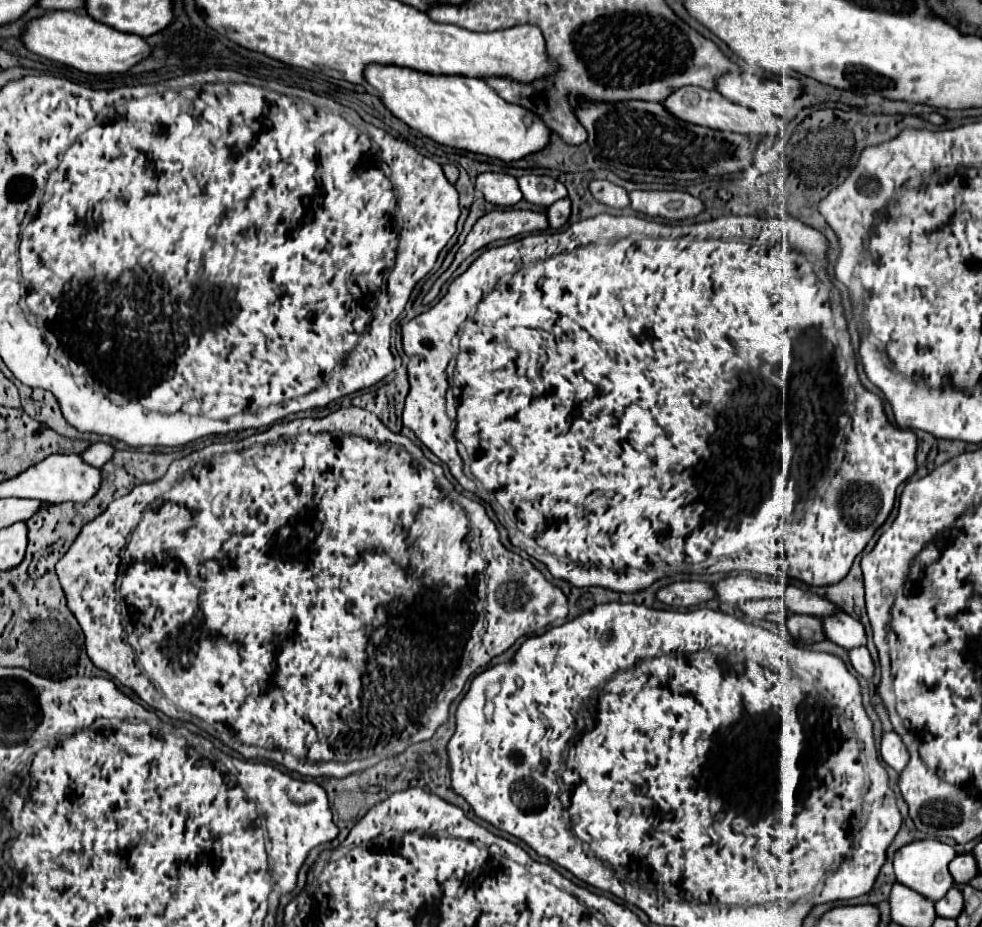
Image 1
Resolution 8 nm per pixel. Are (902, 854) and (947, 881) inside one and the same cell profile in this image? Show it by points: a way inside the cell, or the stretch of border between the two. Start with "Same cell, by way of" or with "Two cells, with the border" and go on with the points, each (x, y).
Same cell, by way of (941, 887)

